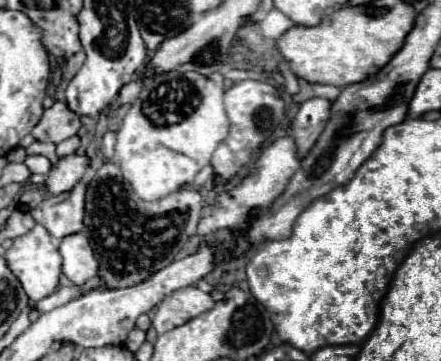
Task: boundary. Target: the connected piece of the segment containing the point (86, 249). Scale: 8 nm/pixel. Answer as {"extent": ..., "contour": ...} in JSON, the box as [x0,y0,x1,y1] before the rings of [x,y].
{"extent":[60,233,98,285],"contour":[[[82,233],[68,235],[60,241],[60,255],[64,259],[62,273],[74,285],[84,285],[98,273],[98,261],[88,239]]]}

